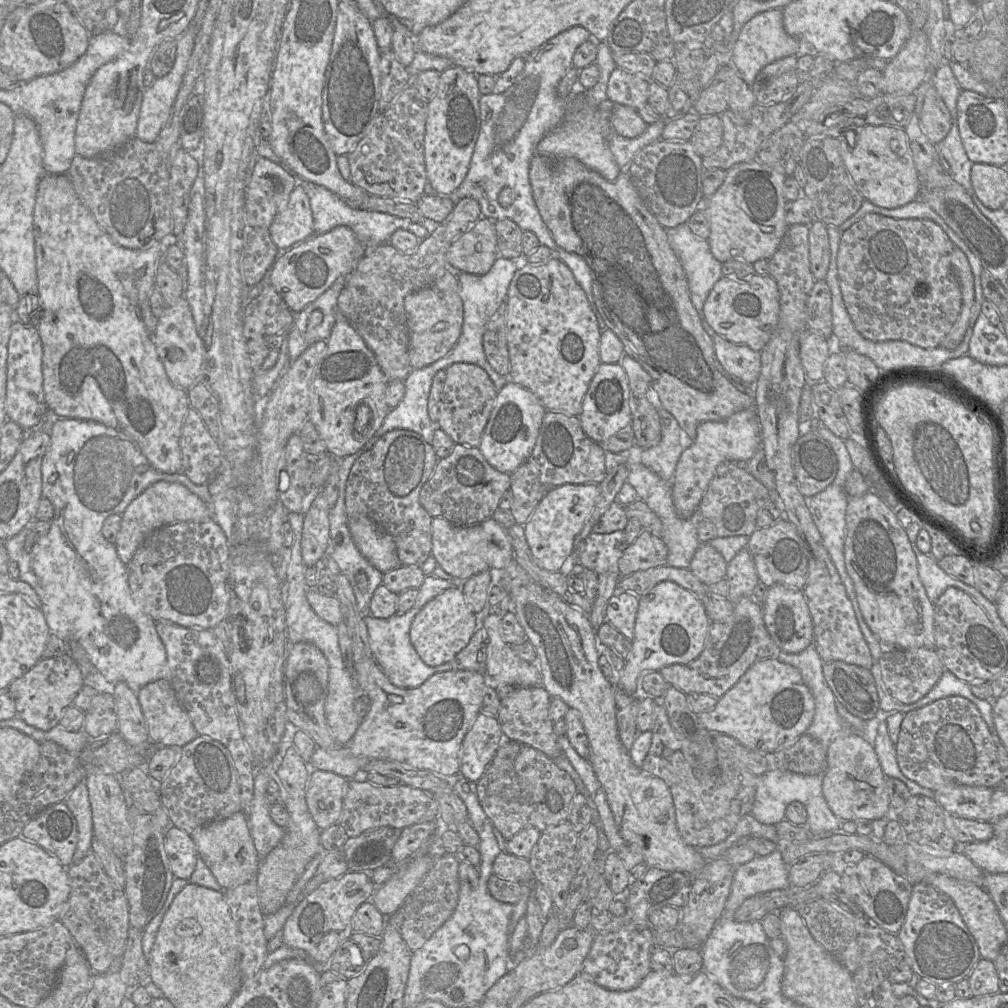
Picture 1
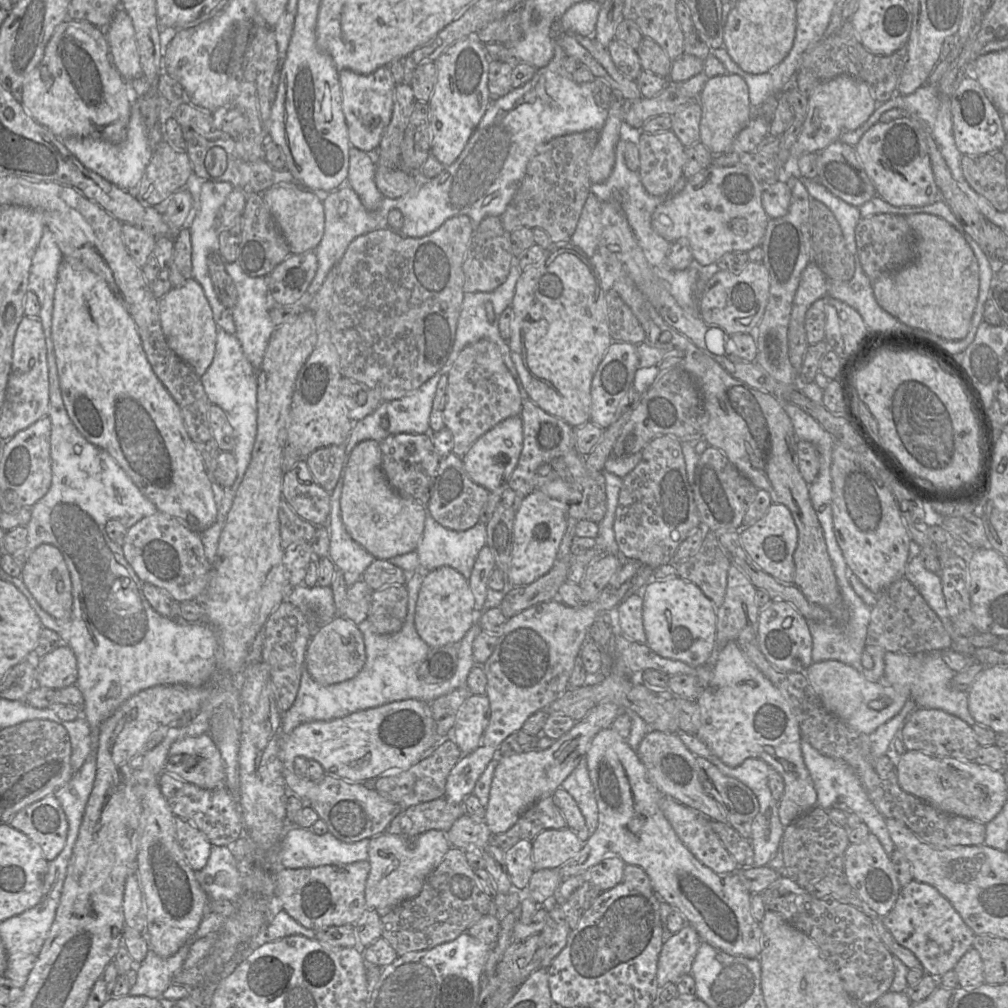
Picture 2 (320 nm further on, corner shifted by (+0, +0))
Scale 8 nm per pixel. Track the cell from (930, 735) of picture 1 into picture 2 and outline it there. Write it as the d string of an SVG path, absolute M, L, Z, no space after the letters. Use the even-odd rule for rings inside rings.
M916 708L905 721L901 734L906 750L921 751L934 757L974 761L980 746L970 725L941 709Z

